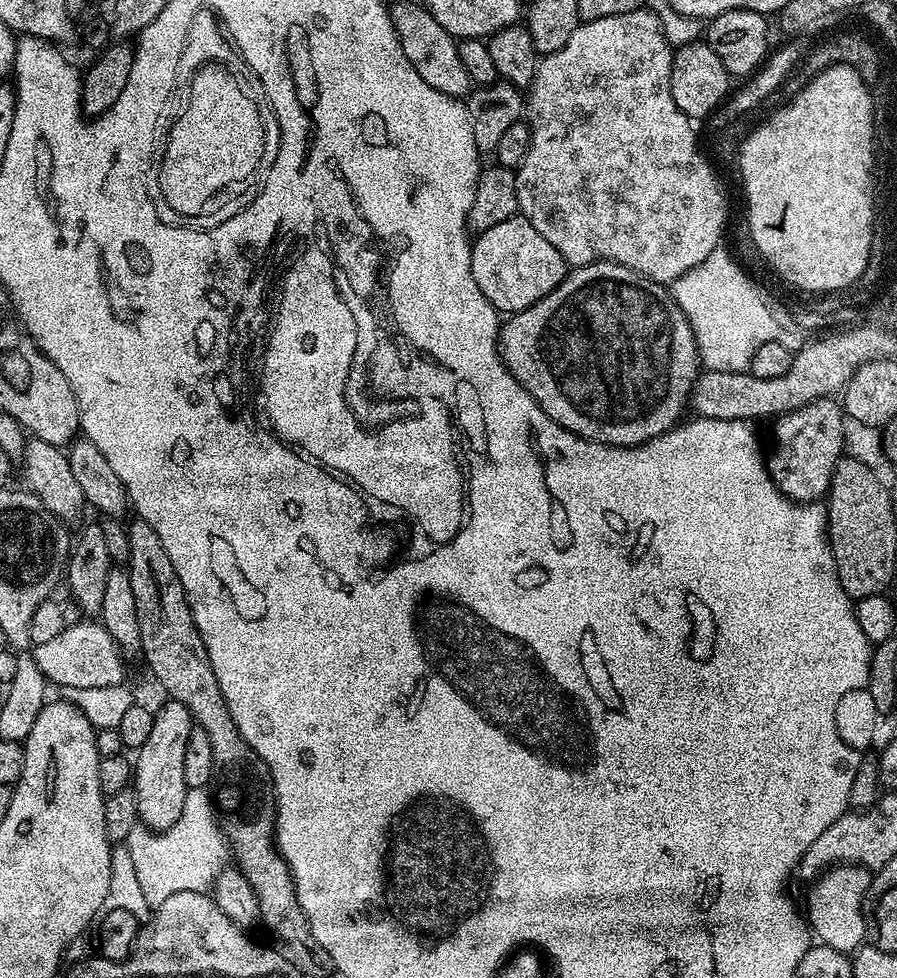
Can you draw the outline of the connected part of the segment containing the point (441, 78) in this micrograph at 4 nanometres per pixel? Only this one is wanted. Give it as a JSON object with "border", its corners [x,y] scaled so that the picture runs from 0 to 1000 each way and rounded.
{"border":[[[464,2],[457,4],[437,4],[437,26],[441,31],[441,37],[448,47],[448,55],[453,55],[453,60],[462,72],[466,72],[466,80],[475,84],[475,88],[484,88],[498,98],[517,100],[527,93],[528,87],[520,67],[515,63],[513,47],[507,37],[503,37],[493,27],[488,27],[488,18],[479,14],[472,3]]]}

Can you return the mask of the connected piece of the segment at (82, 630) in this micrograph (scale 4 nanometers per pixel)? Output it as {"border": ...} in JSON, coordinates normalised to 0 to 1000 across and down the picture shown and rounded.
{"border":[[[111,636],[77,637],[67,645],[65,652],[56,652],[56,656],[39,660],[35,669],[52,698],[58,701],[67,699],[68,704],[132,703],[139,698],[139,668]]]}

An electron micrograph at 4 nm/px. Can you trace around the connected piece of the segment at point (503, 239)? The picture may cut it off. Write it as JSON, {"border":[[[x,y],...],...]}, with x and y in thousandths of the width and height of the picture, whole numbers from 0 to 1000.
{"border":[[[579,219],[564,223],[564,227],[555,227],[555,231],[546,231],[546,235],[526,245],[526,275],[533,297],[542,301],[559,321],[574,321],[595,313],[595,309],[618,298],[631,281],[627,260]]]}

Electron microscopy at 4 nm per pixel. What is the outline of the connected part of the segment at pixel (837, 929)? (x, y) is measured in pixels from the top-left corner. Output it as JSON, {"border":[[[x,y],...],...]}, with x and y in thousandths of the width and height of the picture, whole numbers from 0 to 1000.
{"border":[[[929,885],[922,889],[922,891],[902,907],[906,908],[901,912],[901,933],[899,928],[899,940],[902,950],[907,954],[909,960],[911,957],[911,959],[914,960],[911,962],[913,962],[918,968],[929,969],[942,975],[950,975],[964,964],[963,937],[965,941],[965,917],[969,915],[973,899],[973,893],[965,888],[958,885]]]}

